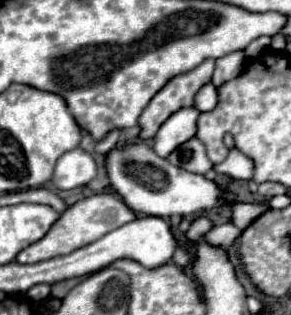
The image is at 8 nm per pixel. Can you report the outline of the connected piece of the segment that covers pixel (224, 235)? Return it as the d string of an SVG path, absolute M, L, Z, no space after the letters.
M225 223L225 225L217 225L215 229L211 229L207 233L207 241L211 245L221 245L225 249L229 249L229 245L239 237L239 229L233 223Z

